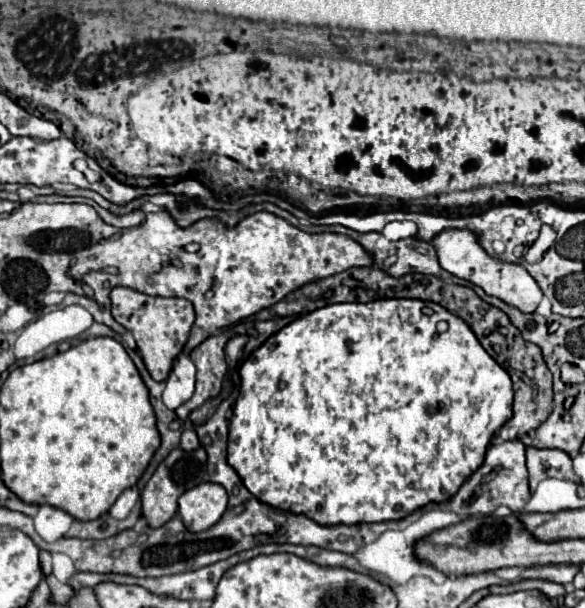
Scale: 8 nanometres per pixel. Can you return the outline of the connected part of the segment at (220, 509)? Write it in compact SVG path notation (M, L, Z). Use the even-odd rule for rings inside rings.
M200 483L186 491L178 501L180 517L190 533L200 533L214 527L228 505L226 489L218 483Z

